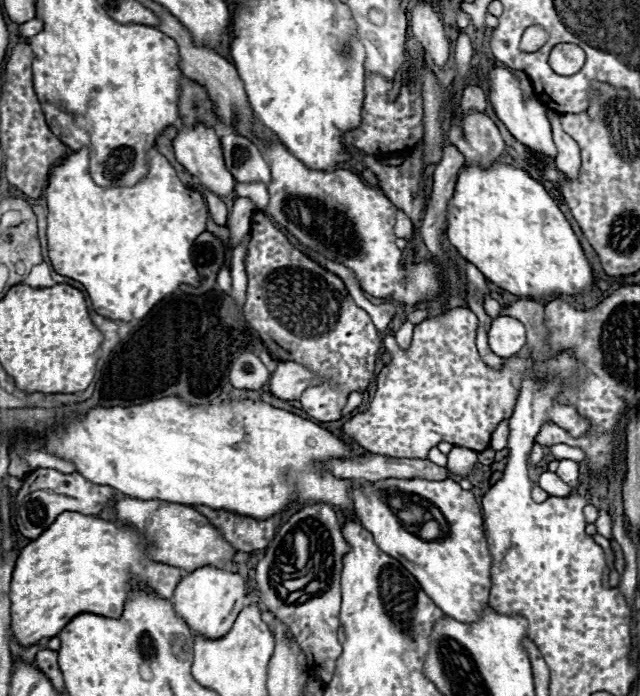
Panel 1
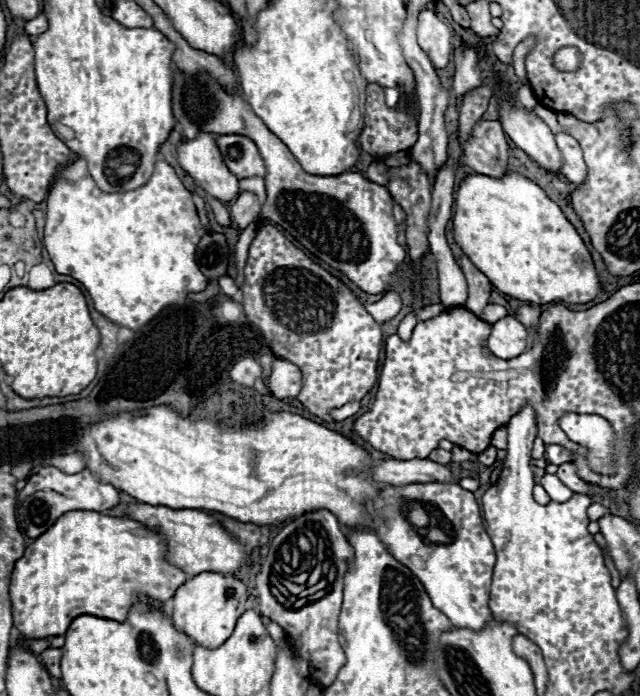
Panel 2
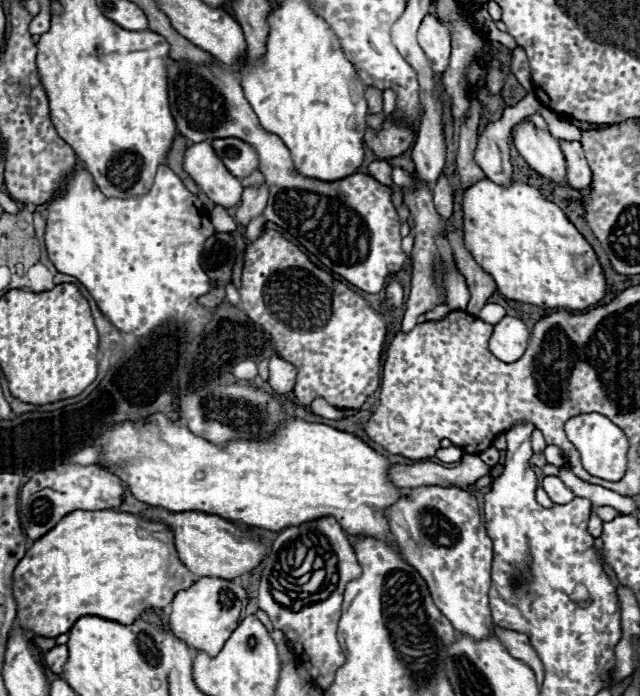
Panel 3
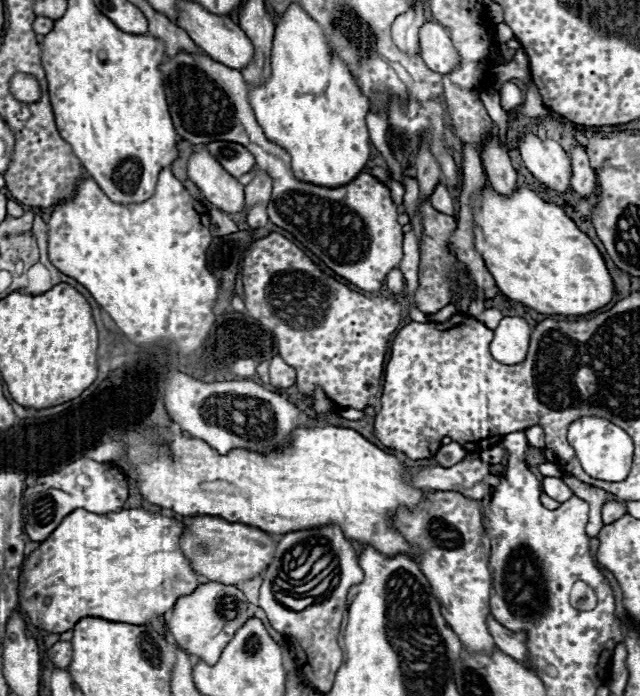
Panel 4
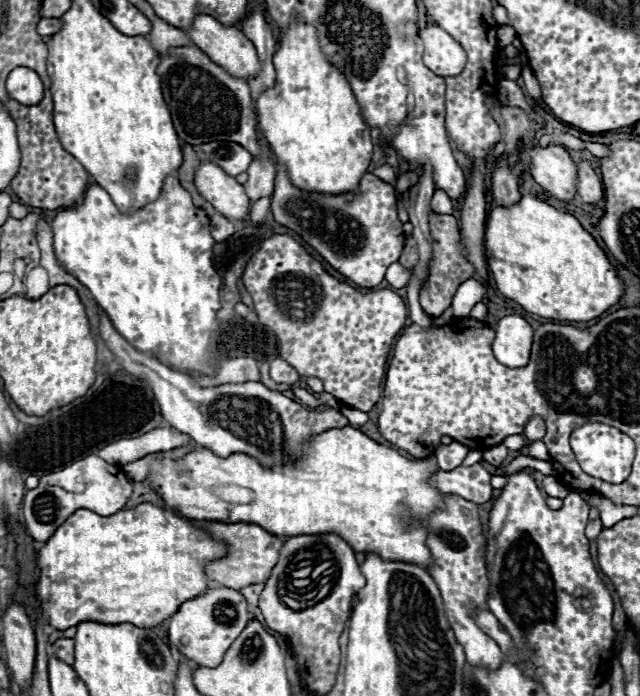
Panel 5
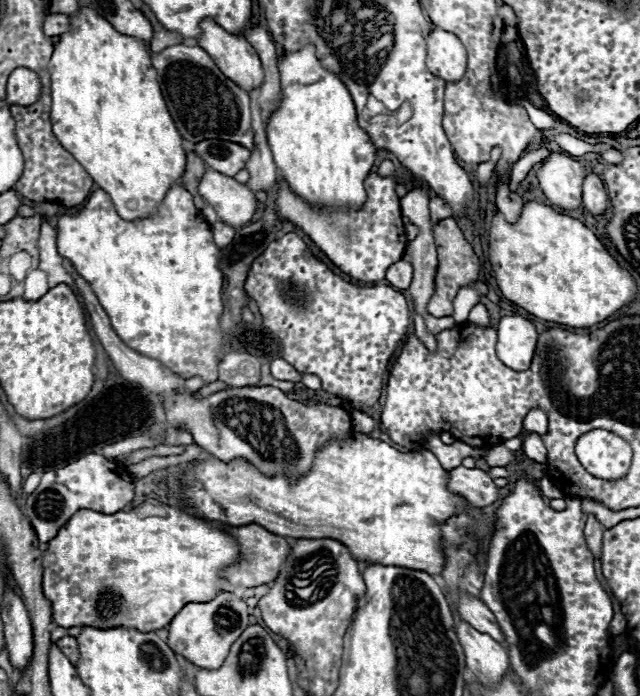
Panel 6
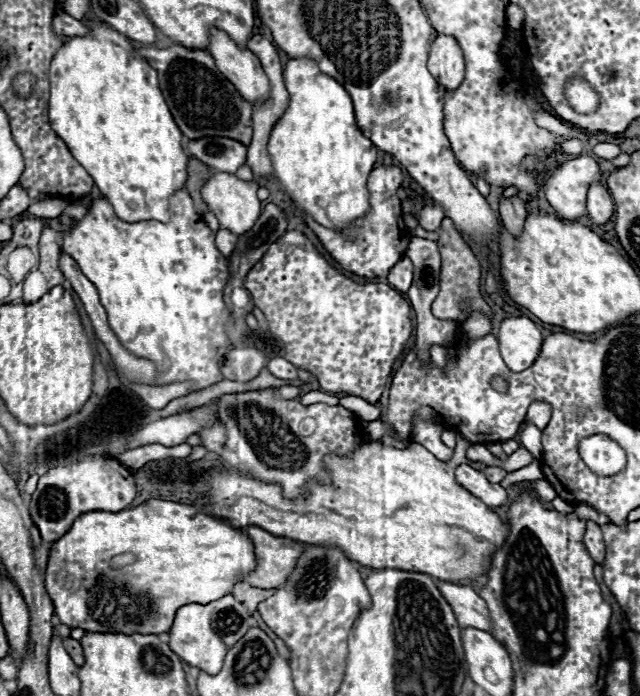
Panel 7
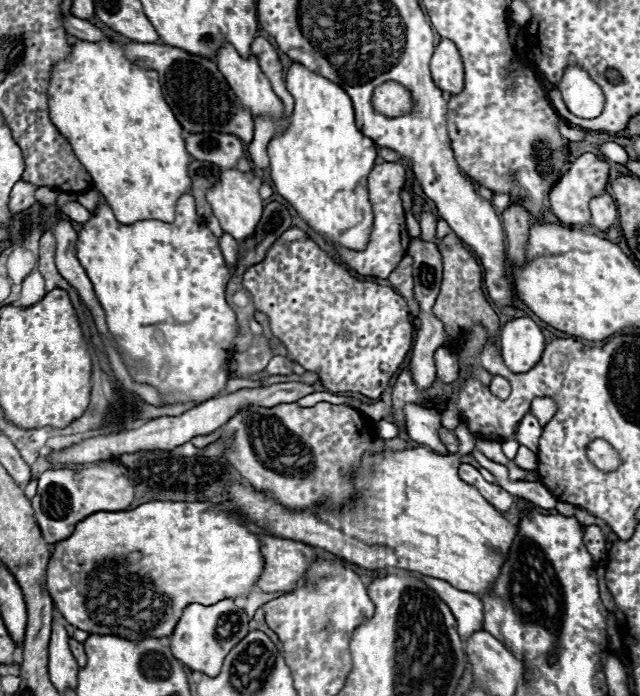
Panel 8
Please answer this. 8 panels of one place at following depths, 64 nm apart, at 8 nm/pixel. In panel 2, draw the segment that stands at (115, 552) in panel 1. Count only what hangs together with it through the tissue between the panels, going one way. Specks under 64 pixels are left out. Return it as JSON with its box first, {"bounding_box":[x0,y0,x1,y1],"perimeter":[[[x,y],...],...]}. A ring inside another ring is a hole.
{"bounding_box":[10,512,190,640],"perimeter":[[[66,512],[54,526],[50,526],[42,536],[38,536],[26,550],[24,556],[16,562],[10,582],[10,600],[12,600],[12,618],[14,626],[26,640],[60,636],[66,632],[68,624],[80,614],[92,614],[116,622],[124,622],[128,610],[140,596],[148,596],[156,602],[166,602],[174,592],[190,578],[176,566],[164,560],[166,544],[162,536],[154,530],[148,530],[136,520],[104,516],[100,512]]]}

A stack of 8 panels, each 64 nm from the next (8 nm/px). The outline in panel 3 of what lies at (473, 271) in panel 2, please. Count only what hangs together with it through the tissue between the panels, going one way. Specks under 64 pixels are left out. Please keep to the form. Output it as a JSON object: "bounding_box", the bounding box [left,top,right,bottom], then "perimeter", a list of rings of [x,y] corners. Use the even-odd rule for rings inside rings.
{"bounding_box":[448,230,496,316],"perimeter":[[[462,230],[450,232],[450,234],[448,234],[448,240],[450,240],[450,246],[452,246],[452,250],[454,250],[456,264],[458,264],[460,272],[464,274],[464,278],[466,278],[466,282],[468,282],[468,288],[470,288],[470,302],[468,302],[466,312],[478,316],[480,310],[484,308],[486,300],[494,294],[496,284],[494,284],[494,280],[480,268],[480,264],[476,264],[476,260],[470,256],[470,252],[464,248]]]}

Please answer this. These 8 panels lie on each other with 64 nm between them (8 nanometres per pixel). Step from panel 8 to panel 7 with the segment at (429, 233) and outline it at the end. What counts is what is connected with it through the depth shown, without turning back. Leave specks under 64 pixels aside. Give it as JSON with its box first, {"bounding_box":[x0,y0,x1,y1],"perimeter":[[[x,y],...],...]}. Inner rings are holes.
{"bounding_box":[420,204,444,232],"perimeter":[[[430,204],[422,210],[420,214],[420,226],[428,232],[436,230],[440,226],[440,222],[444,220],[444,210],[438,206],[438,204]]]}

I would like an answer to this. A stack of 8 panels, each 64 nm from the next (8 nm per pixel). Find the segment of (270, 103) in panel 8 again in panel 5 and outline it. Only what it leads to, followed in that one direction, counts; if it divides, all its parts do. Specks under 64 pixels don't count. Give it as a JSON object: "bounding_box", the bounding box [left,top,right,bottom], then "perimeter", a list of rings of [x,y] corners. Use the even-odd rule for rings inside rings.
{"bounding_box":[188,14,260,80],"perimeter":[[[196,14],[190,28],[188,28],[188,36],[202,52],[206,52],[212,58],[212,62],[216,62],[222,68],[226,68],[228,72],[232,72],[232,76],[240,76],[240,78],[246,80],[248,76],[254,76],[256,72],[260,72],[260,64],[258,64],[258,58],[256,58],[256,48],[244,36],[244,32],[240,28],[224,26],[208,14]]]}

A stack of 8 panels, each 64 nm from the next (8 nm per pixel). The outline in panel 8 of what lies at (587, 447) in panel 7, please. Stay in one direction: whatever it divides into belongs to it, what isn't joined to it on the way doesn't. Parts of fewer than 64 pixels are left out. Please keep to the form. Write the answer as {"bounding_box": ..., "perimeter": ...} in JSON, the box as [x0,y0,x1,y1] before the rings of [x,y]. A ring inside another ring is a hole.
{"bounding_box":[586,438,620,472],"perimeter":[[[596,438],[596,440],[592,440],[586,446],[586,456],[602,472],[612,472],[612,470],[616,470],[620,466],[618,452],[606,440],[602,440],[602,438]]]}

